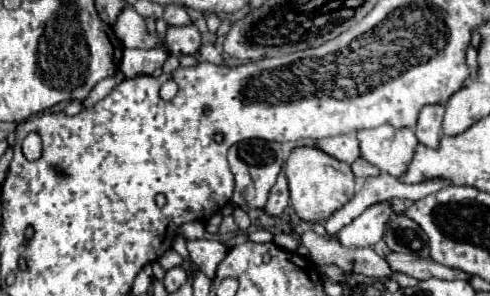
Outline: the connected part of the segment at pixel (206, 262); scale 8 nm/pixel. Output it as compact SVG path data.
M197 239L197 241L187 241L187 249L191 255L191 261L199 267L201 273L205 273L209 279L215 277L217 265L223 261L227 255L227 245L221 241L207 241L207 239Z

